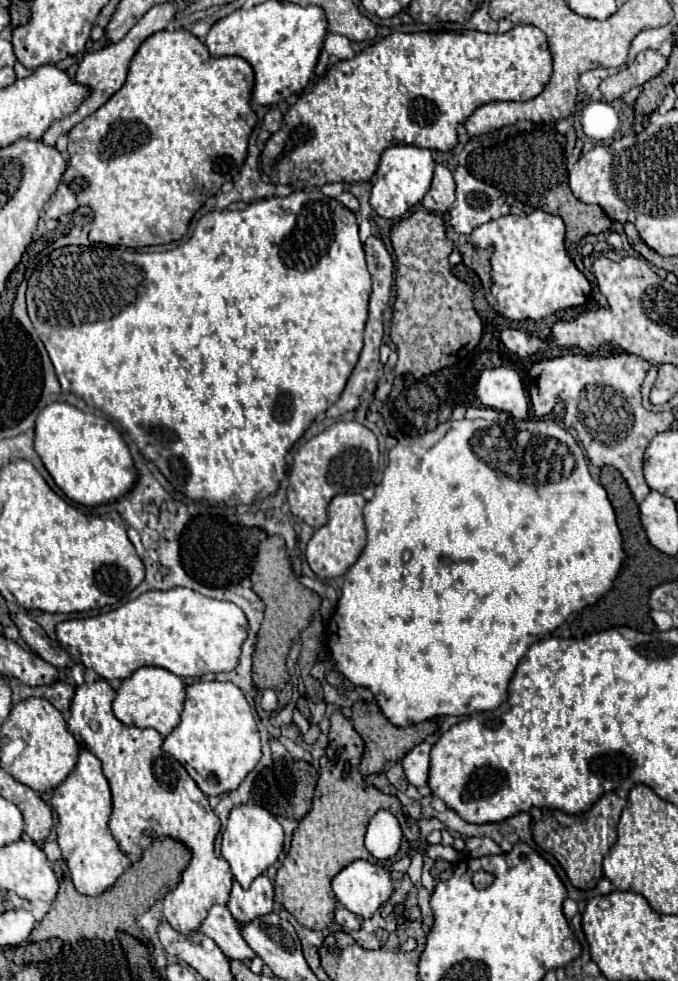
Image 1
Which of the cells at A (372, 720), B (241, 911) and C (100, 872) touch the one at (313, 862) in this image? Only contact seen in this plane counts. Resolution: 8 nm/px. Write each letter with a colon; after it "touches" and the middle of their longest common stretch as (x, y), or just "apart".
A: touches (362, 746)
B: touches (273, 894)
C: apart

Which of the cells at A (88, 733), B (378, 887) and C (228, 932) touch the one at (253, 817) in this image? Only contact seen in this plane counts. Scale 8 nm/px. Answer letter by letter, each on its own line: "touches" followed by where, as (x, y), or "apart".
A: touches (229, 867)
B: apart
C: apart

